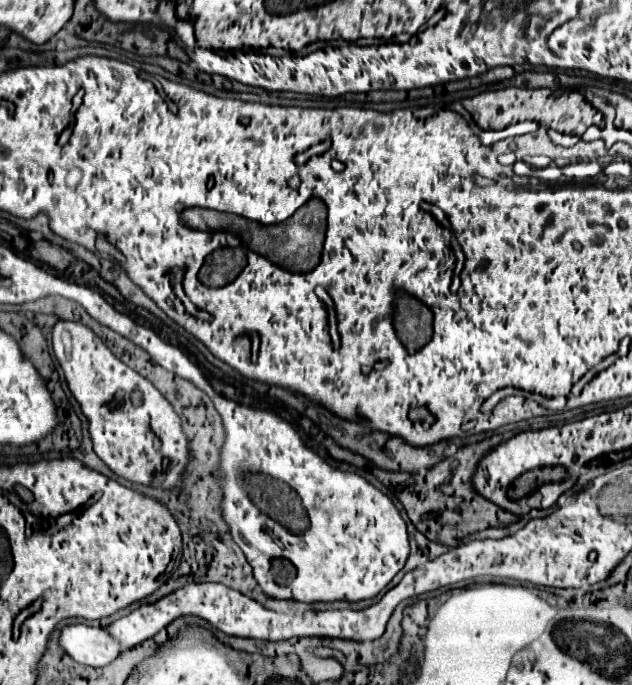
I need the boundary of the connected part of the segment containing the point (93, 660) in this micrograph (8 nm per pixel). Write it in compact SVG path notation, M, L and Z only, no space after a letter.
M86 624L64 626L60 630L60 646L74 662L92 668L106 666L120 654L120 646L102 628Z

